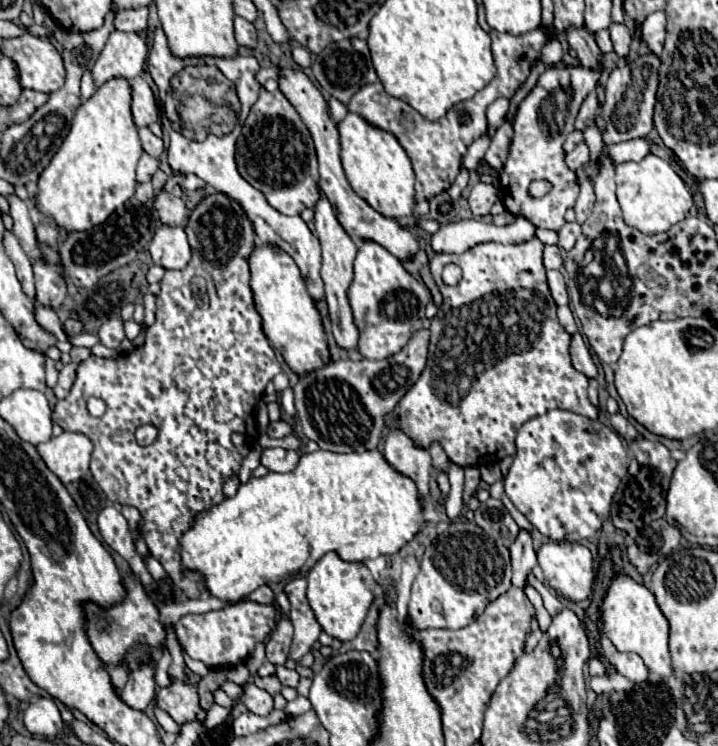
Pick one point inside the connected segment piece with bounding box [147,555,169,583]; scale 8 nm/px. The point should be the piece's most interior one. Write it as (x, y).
(153, 565)

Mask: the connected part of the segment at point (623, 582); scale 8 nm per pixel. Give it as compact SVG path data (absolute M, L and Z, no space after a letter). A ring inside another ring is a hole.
M627 575L615 577L603 599L601 613L603 613L601 633L605 637L609 637L619 651L637 653L645 661L645 665L649 667L651 673L657 673L661 677L671 677L673 669L671 669L669 647L667 647L669 623L667 623L665 615L661 613L661 609L657 607L655 595L647 587L635 583Z

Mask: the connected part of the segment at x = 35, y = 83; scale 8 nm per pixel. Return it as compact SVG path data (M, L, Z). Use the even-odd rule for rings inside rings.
M25 33L21 37L3 39L1 51L19 65L23 89L53 93L63 87L63 57L51 41Z

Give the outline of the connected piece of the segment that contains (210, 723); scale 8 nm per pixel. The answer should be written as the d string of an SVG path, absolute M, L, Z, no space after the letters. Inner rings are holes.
M213 704L207 714L207 727L213 728L222 724L229 716L229 712L228 709Z

